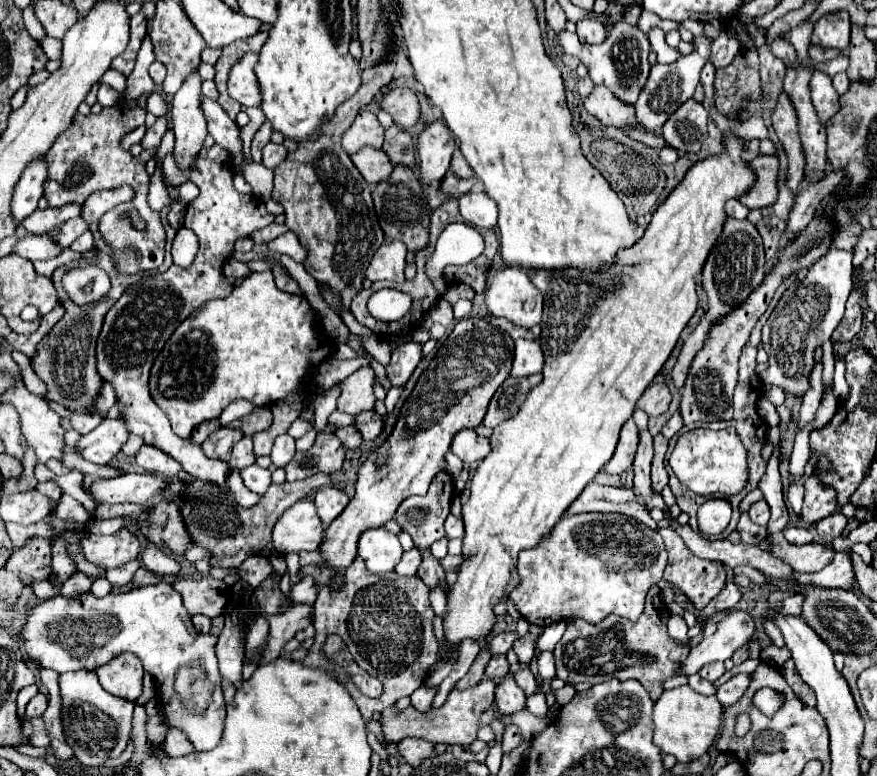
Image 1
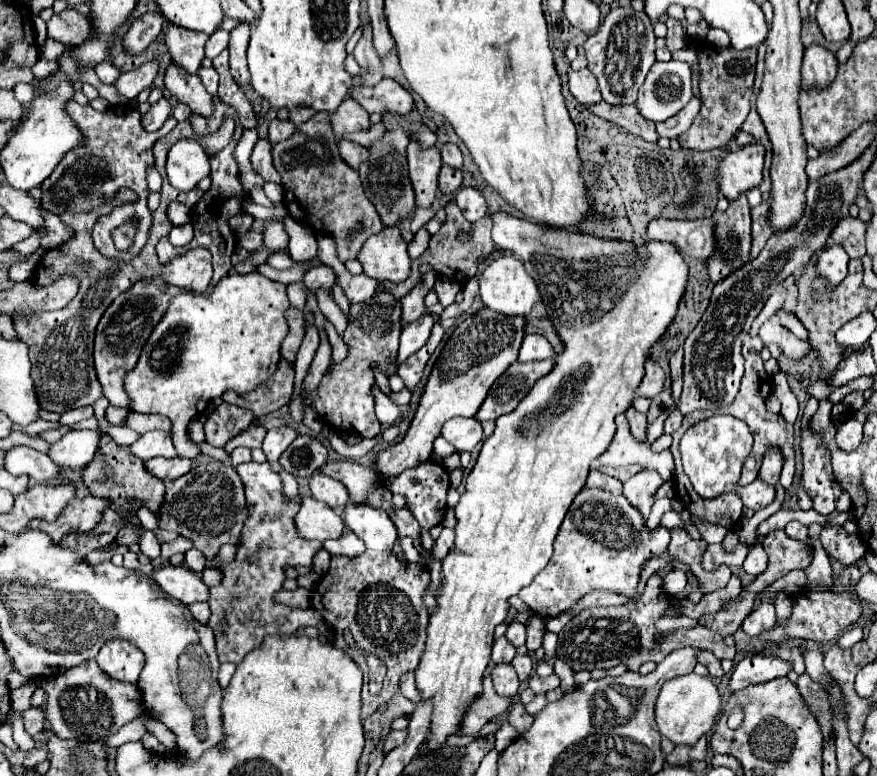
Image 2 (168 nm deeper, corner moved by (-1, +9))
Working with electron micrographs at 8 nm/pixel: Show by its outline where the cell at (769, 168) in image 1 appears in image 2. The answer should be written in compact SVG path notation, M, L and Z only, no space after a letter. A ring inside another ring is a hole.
M758 142L742 146L736 152L730 152L720 162L720 192L728 200L736 200L740 194L758 188L762 184L766 148Z

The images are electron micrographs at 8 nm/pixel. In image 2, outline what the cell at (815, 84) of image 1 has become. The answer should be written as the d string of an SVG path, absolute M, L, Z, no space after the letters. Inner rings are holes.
M808 46L804 50L804 62L802 62L802 86L804 88L826 88L834 82L836 78L836 56L822 48L822 46Z

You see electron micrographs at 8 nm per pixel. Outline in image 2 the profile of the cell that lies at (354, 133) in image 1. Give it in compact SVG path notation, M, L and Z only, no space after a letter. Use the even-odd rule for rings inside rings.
M346 98L332 114L332 128L338 136L344 136L348 132L362 132L370 126L370 114L354 98Z

